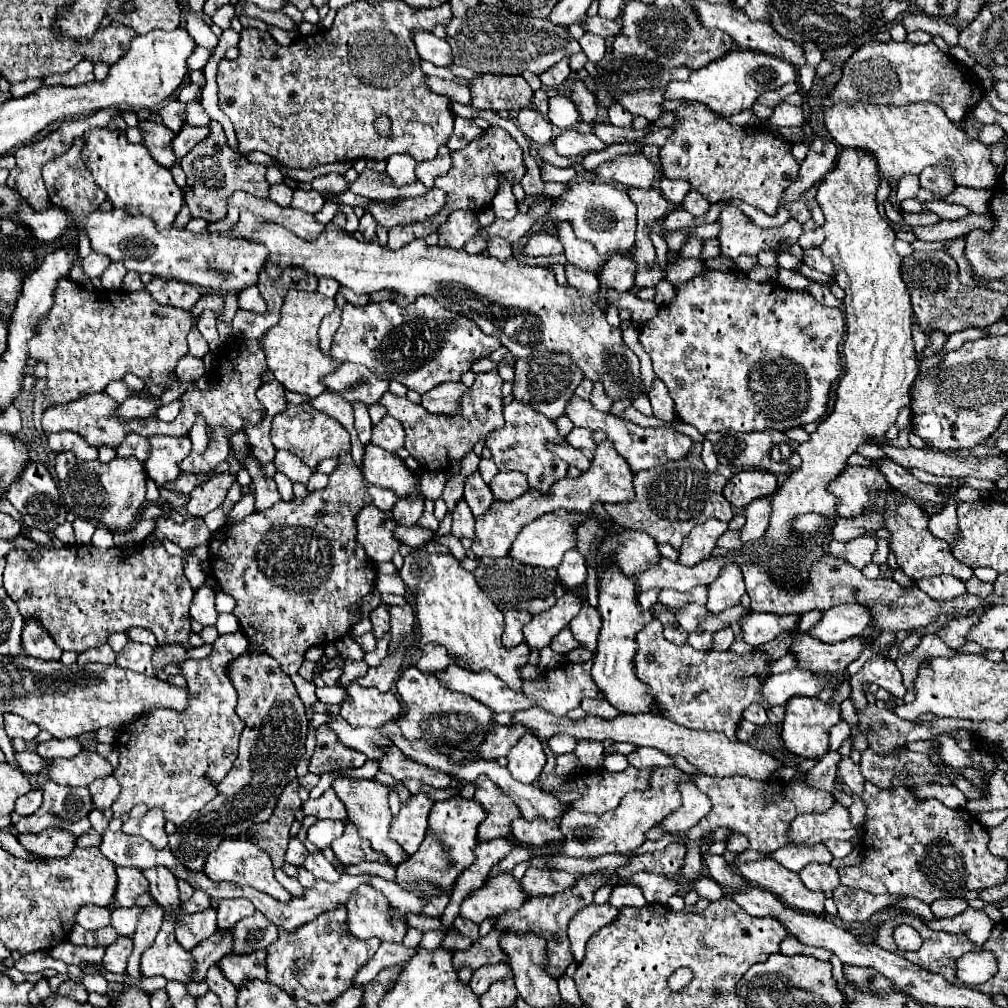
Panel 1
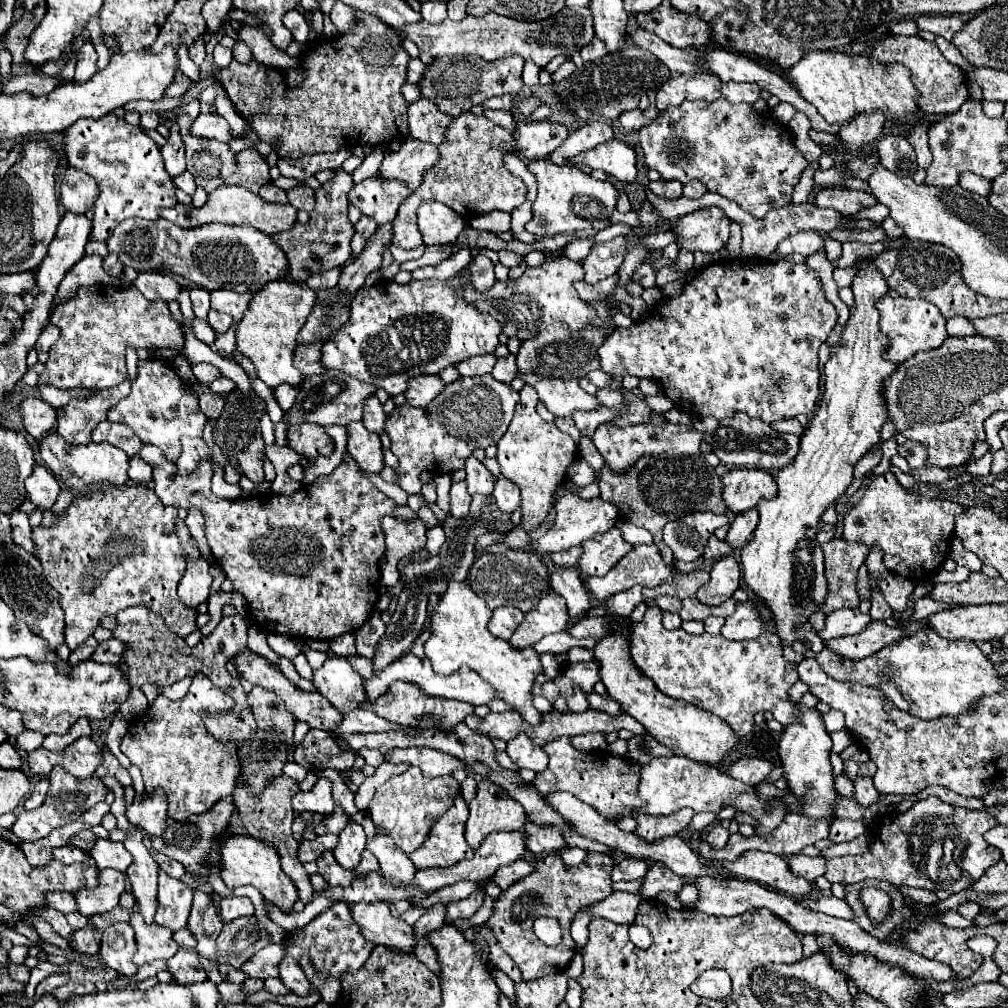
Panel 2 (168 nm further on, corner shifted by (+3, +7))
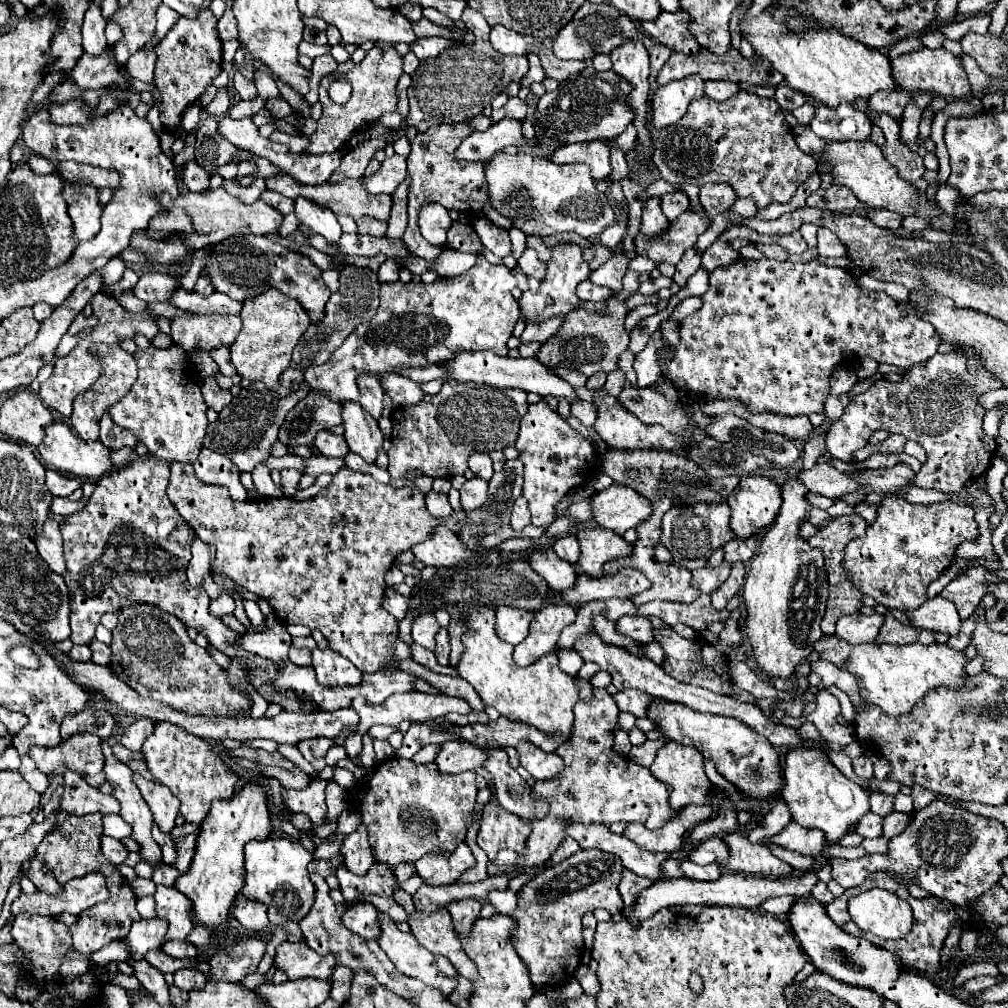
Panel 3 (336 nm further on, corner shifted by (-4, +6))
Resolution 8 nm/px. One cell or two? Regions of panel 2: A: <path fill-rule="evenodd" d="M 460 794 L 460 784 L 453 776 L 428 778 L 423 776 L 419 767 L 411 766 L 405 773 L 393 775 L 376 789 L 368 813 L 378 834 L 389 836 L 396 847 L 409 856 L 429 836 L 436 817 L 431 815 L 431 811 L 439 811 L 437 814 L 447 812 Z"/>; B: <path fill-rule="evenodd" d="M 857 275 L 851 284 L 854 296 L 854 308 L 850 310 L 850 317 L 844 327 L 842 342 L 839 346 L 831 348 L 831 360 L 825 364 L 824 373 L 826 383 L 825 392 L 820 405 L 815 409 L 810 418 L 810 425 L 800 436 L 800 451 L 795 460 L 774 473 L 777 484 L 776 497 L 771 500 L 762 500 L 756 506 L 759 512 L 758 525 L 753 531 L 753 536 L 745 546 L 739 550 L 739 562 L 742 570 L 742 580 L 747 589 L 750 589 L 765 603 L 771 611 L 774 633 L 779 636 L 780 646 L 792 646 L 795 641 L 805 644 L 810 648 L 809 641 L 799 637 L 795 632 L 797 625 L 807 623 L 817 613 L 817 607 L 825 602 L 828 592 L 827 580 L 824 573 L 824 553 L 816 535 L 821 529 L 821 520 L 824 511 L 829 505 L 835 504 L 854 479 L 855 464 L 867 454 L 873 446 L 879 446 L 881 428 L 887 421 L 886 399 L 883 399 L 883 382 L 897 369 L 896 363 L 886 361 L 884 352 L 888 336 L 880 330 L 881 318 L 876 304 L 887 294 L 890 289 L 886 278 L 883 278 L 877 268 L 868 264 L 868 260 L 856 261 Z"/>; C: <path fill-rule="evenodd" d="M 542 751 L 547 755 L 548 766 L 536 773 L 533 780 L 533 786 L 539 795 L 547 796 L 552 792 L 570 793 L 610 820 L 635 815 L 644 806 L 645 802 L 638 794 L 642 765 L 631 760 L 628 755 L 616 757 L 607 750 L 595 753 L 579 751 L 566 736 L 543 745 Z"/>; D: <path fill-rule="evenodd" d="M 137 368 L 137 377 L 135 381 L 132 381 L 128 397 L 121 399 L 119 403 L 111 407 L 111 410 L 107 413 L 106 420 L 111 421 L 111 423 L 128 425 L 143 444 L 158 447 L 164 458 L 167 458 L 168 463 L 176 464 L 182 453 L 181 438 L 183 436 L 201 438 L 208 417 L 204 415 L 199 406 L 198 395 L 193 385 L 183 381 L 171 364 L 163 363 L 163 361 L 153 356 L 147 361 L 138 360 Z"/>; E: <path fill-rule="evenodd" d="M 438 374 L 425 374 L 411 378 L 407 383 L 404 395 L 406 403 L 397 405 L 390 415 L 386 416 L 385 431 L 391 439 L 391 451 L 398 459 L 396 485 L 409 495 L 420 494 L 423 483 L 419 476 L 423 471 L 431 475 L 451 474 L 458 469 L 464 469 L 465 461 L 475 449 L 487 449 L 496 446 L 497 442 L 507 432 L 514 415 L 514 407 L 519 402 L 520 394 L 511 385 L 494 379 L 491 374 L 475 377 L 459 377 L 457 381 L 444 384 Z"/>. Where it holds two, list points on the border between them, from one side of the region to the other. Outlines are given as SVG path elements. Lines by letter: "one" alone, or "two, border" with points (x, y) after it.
A: one
B: one
C: one
D: one
E: two, border (445, 384), (423, 407), (412, 406), (408, 402), (406, 403)

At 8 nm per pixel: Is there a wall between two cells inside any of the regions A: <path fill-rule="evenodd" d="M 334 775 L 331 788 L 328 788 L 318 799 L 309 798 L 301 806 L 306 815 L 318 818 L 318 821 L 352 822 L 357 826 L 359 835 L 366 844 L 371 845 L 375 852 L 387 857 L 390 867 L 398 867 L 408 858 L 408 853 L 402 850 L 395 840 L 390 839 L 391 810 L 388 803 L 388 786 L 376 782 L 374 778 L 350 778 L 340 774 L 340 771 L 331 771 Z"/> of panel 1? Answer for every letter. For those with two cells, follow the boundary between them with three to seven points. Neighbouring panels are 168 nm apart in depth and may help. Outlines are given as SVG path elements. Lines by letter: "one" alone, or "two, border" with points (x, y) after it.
A: two, border (331, 787), (344, 805), (348, 820)

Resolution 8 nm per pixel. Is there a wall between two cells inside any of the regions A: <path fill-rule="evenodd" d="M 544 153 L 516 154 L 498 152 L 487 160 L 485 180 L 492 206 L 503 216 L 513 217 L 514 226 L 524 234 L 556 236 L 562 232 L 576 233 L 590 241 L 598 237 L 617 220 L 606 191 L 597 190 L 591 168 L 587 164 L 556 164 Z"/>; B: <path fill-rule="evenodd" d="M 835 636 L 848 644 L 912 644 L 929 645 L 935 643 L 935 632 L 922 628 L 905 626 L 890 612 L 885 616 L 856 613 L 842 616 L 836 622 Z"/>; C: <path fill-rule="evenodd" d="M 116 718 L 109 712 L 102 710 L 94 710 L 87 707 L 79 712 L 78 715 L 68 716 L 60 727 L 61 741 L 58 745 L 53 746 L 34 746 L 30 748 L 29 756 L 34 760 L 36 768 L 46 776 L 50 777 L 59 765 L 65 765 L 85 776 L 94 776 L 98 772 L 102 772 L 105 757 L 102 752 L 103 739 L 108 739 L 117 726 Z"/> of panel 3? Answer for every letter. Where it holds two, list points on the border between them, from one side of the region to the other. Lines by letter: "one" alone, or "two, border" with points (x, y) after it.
A: one
B: two, border (885, 616), (880, 623), (877, 635), (872, 641)
C: two, border (103, 738), (93, 732), (79, 731), (61, 741)

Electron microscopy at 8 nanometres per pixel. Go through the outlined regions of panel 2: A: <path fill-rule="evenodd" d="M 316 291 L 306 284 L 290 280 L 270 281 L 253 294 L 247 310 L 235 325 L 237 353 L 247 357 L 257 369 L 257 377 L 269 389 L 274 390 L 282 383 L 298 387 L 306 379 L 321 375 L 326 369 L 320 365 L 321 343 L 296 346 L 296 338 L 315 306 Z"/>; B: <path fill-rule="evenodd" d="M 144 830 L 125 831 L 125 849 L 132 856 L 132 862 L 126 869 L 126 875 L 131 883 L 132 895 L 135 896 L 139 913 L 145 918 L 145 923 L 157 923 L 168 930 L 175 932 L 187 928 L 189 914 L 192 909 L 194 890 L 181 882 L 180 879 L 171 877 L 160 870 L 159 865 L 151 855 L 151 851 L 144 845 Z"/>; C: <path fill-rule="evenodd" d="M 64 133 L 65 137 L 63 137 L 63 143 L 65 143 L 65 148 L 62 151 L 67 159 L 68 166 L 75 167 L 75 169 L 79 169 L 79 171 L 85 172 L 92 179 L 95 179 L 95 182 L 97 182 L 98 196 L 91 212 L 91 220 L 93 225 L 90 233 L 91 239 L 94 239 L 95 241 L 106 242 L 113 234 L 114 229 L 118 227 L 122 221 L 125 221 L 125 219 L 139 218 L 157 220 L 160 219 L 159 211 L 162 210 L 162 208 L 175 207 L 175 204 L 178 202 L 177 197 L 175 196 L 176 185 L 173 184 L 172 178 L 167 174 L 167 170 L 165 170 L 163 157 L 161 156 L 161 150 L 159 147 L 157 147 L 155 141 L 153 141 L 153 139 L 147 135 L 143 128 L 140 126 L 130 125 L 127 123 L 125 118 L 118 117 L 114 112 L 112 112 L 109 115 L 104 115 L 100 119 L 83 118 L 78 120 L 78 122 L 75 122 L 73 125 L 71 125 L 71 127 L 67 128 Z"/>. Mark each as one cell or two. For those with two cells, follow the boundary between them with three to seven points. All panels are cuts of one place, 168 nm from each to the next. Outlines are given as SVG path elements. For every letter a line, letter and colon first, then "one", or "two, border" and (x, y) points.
A: two, border (296, 346), (293, 352), (293, 364), (301, 372), (302, 381)
B: two, border (159, 869), (157, 873), (154, 921)
C: one

